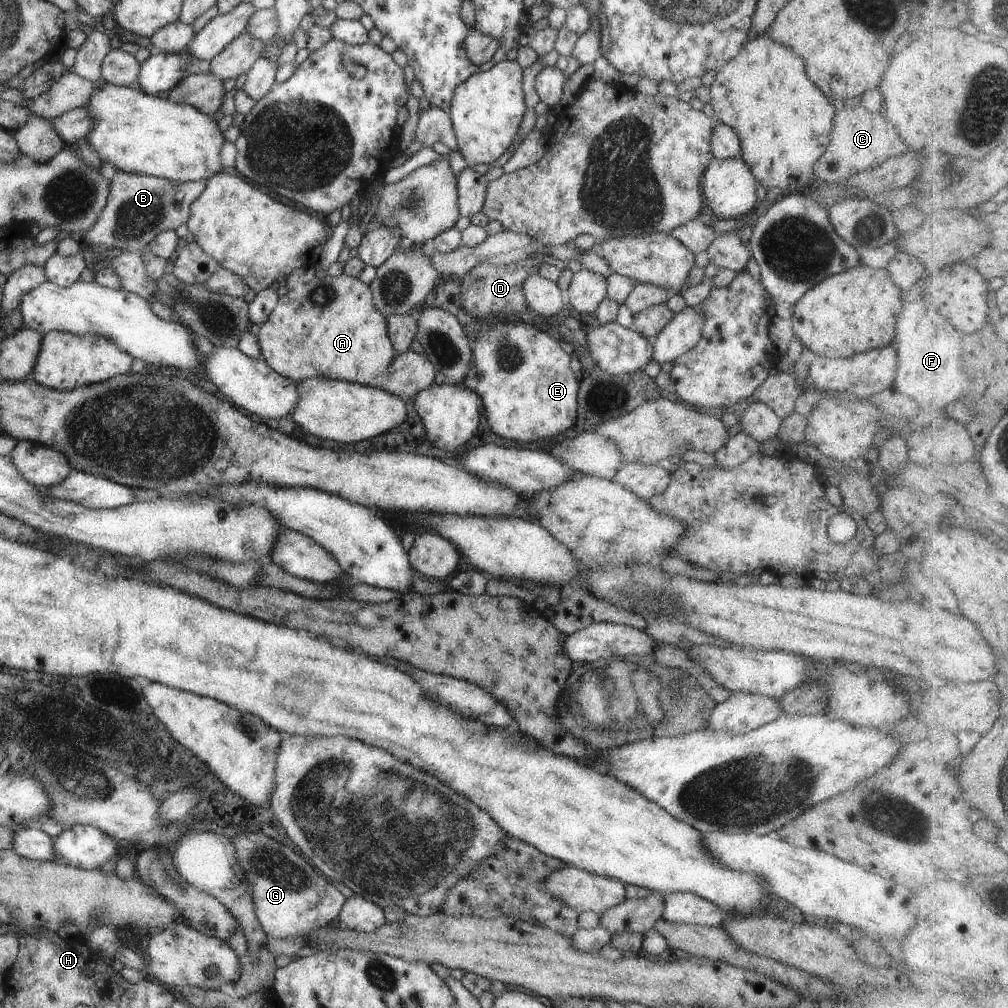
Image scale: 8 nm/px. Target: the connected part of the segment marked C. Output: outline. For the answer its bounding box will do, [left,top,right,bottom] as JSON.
[813,106,909,183]

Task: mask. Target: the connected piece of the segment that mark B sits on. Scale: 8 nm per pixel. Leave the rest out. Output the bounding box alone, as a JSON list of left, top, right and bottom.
[82,171,207,260]

